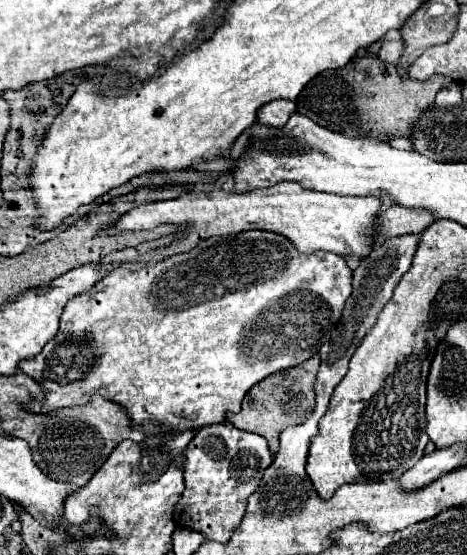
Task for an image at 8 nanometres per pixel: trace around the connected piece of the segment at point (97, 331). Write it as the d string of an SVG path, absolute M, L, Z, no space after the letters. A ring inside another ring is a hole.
M246 231L246 233L232 235L232 237L210 237L210 239L200 241L190 253L168 257L156 263L154 267L150 265L132 267L130 263L122 263L110 275L106 275L100 283L96 283L92 291L88 291L86 295L80 295L78 299L72 299L66 311L62 313L58 335L36 357L18 363L18 369L26 373L28 377L32 377L34 381L38 381L46 393L44 399L40 401L38 399L28 401L26 407L32 413L52 413L64 407L84 405L94 395L100 395L108 401L122 405L130 415L132 427L142 427L146 433L152 433L152 435L166 435L166 433L176 433L176 431L182 433L188 429L200 429L206 425L224 423L228 411L232 413L240 411L240 403L252 385L256 385L258 381L262 381L264 377L276 371L300 365L302 361L310 359L314 351L318 351L320 341L328 337L328 331L332 331L342 317L342 307L352 291L350 275L352 271L348 269L346 261L340 255L326 253L326 251L316 251L310 255L300 253L292 247L292 243L286 237L270 233L270 231Z

